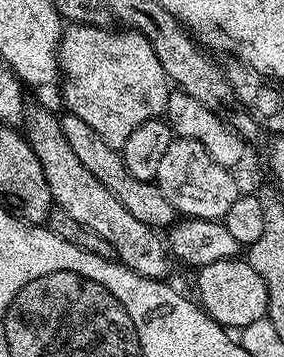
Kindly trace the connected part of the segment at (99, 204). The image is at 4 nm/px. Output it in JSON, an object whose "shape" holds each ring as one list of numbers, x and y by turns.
{"shape":[[30,108,23,122,23,135,29,140,31,151,39,158,39,163,43,163,43,175,47,175,47,187,51,187,56,208,67,211,71,219,83,223,83,227,91,227,95,235,107,239,116,260,131,271,156,281,168,278,171,257,162,238,161,241,157,238,160,236,152,225,139,223,139,219,135,219,135,215,131,215,131,211,127,211,127,207,123,207,123,203,119,203,119,199,115,199,115,195,111,195,111,191,107,191,107,187,103,187,103,183,83,167,83,163,79,163,63,135,58,114]]}

